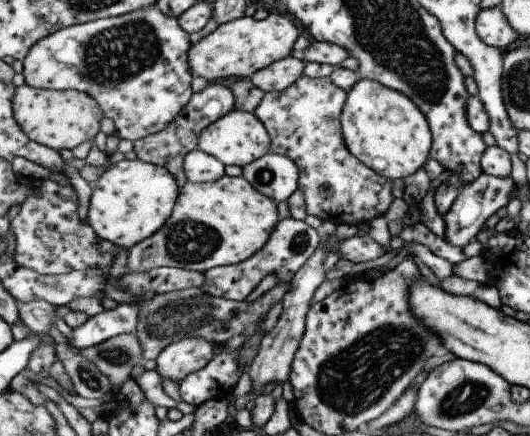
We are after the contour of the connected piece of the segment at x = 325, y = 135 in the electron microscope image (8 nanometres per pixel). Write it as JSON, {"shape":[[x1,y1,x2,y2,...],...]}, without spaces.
{"shape":[[302,76,292,87,288,88,284,92,268,92,265,95,263,102,257,107,257,116,265,122,266,129,269,130,271,137,271,152,275,154,282,154,286,157,293,158,295,162,301,168,301,177,299,189,303,192,306,203,306,211,308,214,313,214,322,219,323,221,333,221,337,223,353,223,353,224,368,224,372,219,376,217,384,217,385,213,390,213,390,209,394,209,394,195,391,194,392,184,388,178,383,178,381,175,374,173,369,166,365,166,360,163,356,157,354,157,345,146,342,137,342,108,345,102,346,91,341,87,338,87,332,77,327,78,309,78]]}

